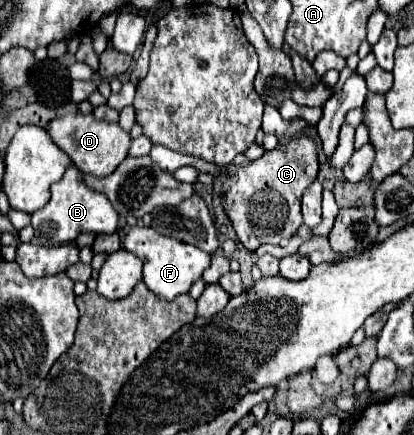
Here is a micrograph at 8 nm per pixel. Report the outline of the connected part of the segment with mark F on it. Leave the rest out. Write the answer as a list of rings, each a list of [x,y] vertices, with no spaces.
[[[131,227],[131,231],[125,235],[123,245],[127,251],[135,253],[141,261],[143,261],[143,281],[145,285],[157,295],[163,297],[167,301],[175,299],[181,293],[187,293],[193,285],[193,281],[197,281],[203,273],[203,269],[209,265],[209,255],[197,247],[193,247],[191,243],[181,243],[179,239],[173,237],[165,237],[157,231],[153,231],[151,227]]]

